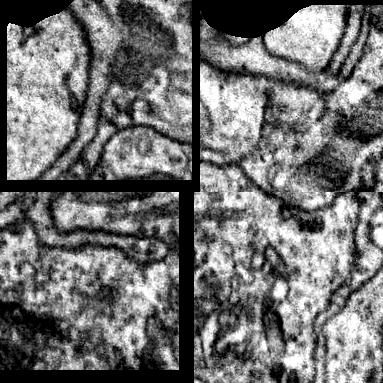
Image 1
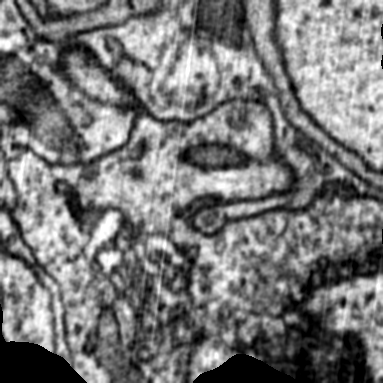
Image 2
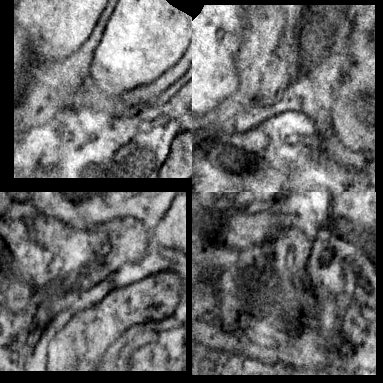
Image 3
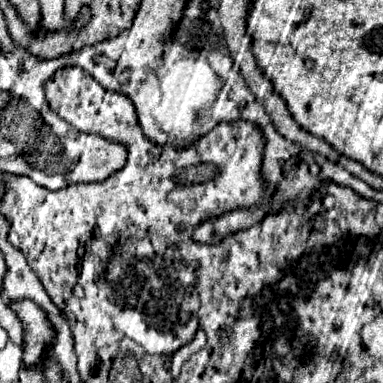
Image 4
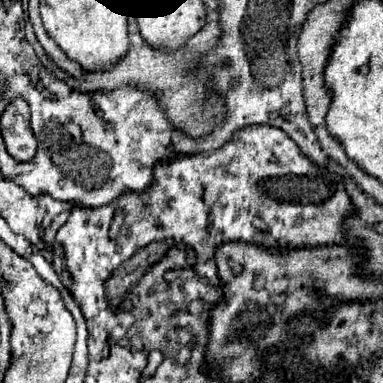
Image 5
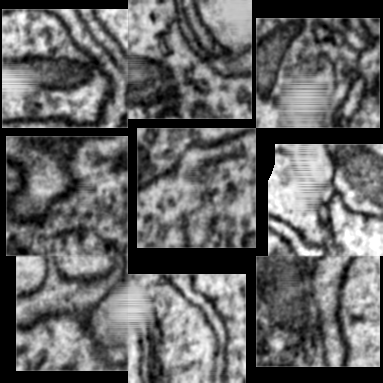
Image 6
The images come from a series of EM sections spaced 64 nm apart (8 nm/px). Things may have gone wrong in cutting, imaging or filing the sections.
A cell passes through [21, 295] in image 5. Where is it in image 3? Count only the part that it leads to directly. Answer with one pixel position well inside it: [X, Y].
[77, 349]

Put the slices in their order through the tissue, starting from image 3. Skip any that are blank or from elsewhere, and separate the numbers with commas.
3, 5, 6, 1, 2, 4

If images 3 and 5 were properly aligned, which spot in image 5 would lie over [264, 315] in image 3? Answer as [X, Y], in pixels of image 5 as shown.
[244, 346]

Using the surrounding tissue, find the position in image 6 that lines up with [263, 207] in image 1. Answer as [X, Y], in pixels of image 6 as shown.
[159, 185]

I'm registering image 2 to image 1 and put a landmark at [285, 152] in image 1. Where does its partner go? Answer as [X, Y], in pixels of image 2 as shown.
[97, 110]

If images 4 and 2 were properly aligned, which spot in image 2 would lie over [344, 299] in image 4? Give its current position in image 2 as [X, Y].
[331, 293]

